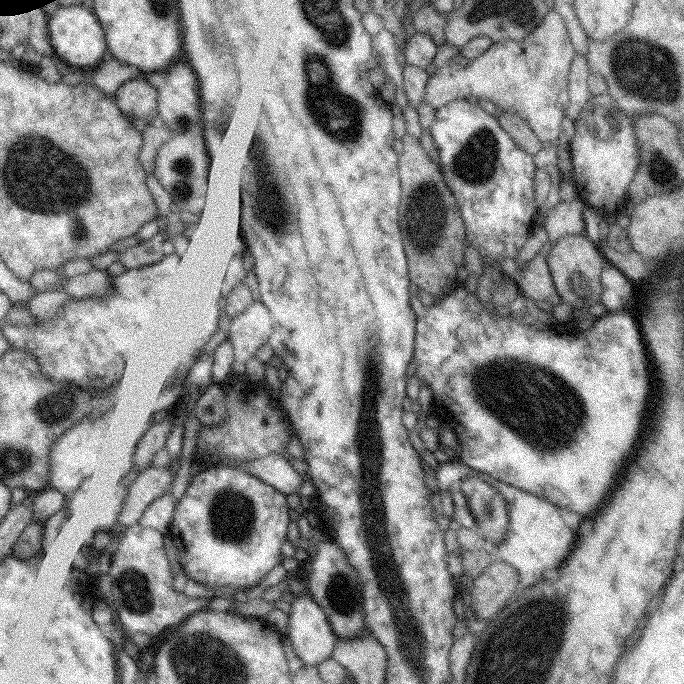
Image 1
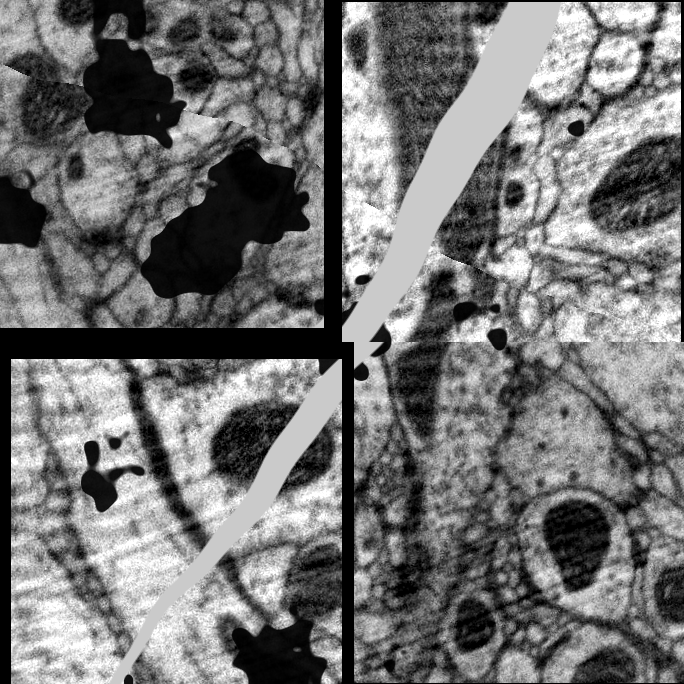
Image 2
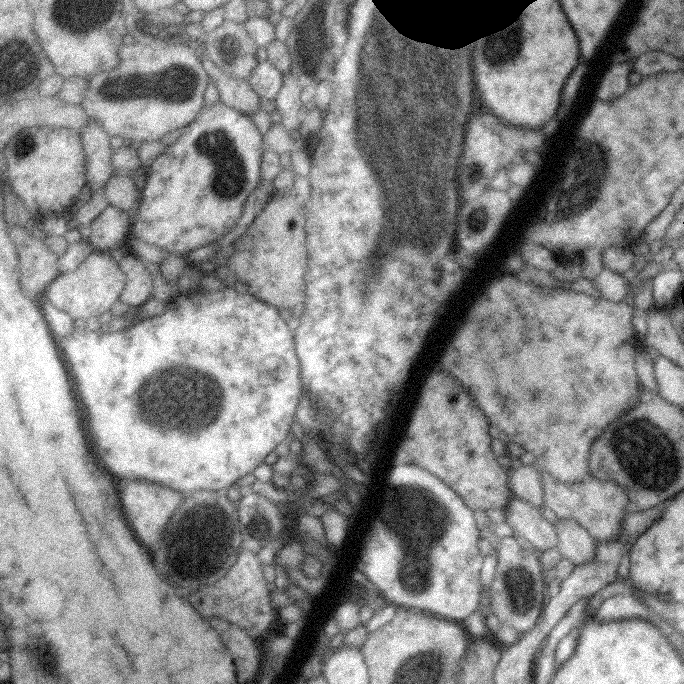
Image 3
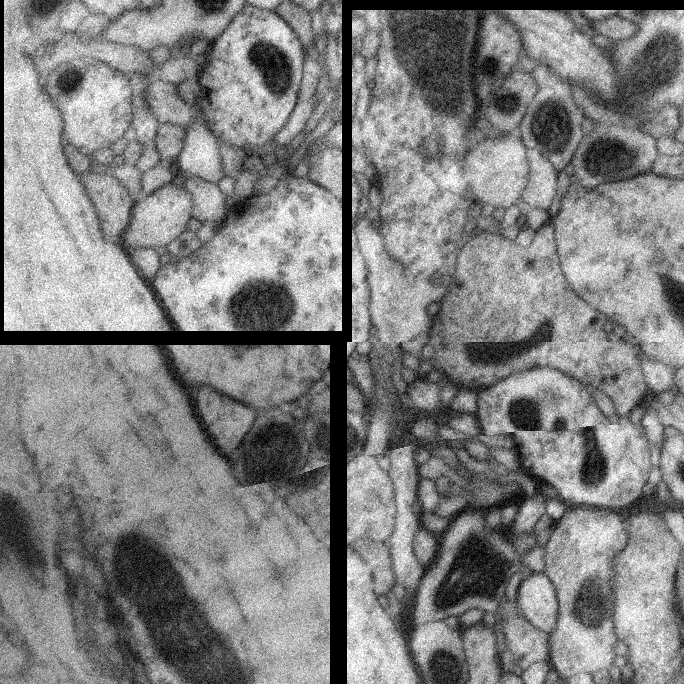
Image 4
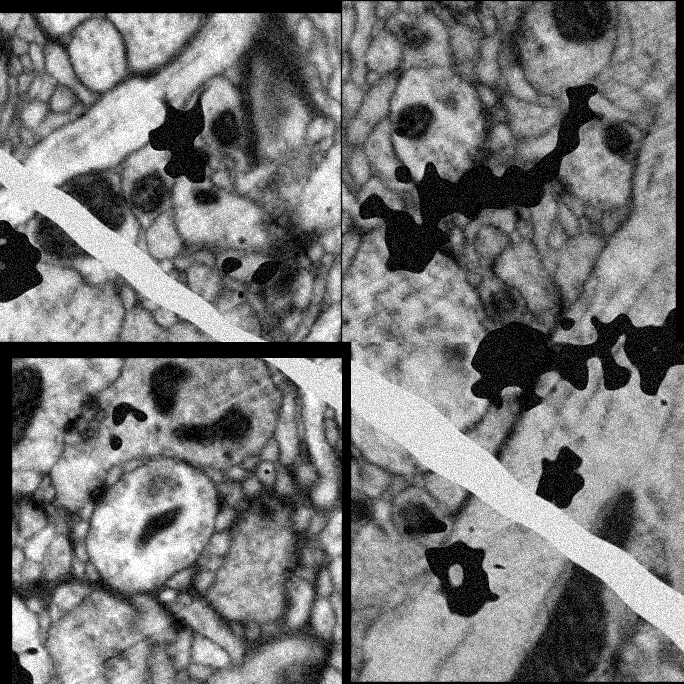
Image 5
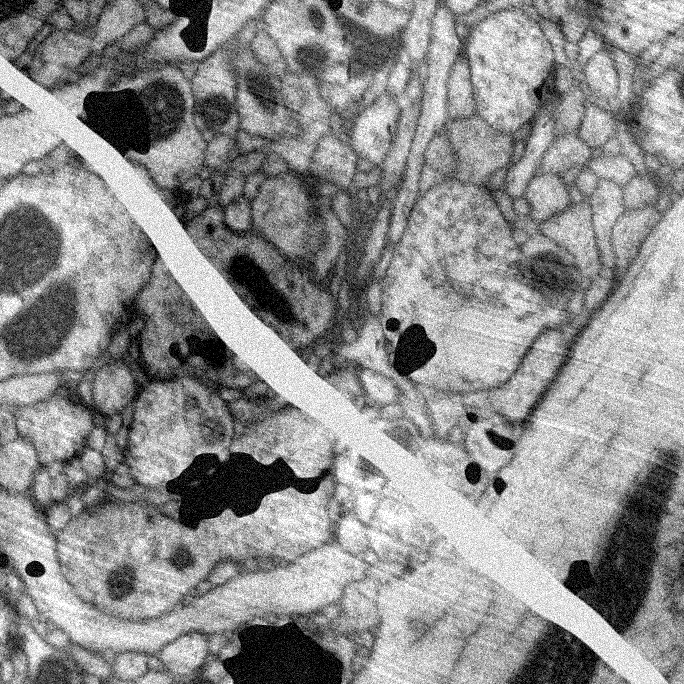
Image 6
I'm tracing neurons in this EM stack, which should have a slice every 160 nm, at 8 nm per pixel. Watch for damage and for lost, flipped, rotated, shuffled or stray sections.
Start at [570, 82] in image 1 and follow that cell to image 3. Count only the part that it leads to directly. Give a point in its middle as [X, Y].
[97, 140]

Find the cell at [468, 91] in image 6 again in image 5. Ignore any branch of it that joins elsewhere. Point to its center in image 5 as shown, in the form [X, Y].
[380, 159]

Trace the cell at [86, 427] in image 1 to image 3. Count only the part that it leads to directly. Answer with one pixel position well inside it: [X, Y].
[601, 506]

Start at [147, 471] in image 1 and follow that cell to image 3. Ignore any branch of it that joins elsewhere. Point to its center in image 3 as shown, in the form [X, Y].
[527, 520]

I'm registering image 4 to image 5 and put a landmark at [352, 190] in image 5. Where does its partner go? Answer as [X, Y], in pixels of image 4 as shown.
[334, 133]

